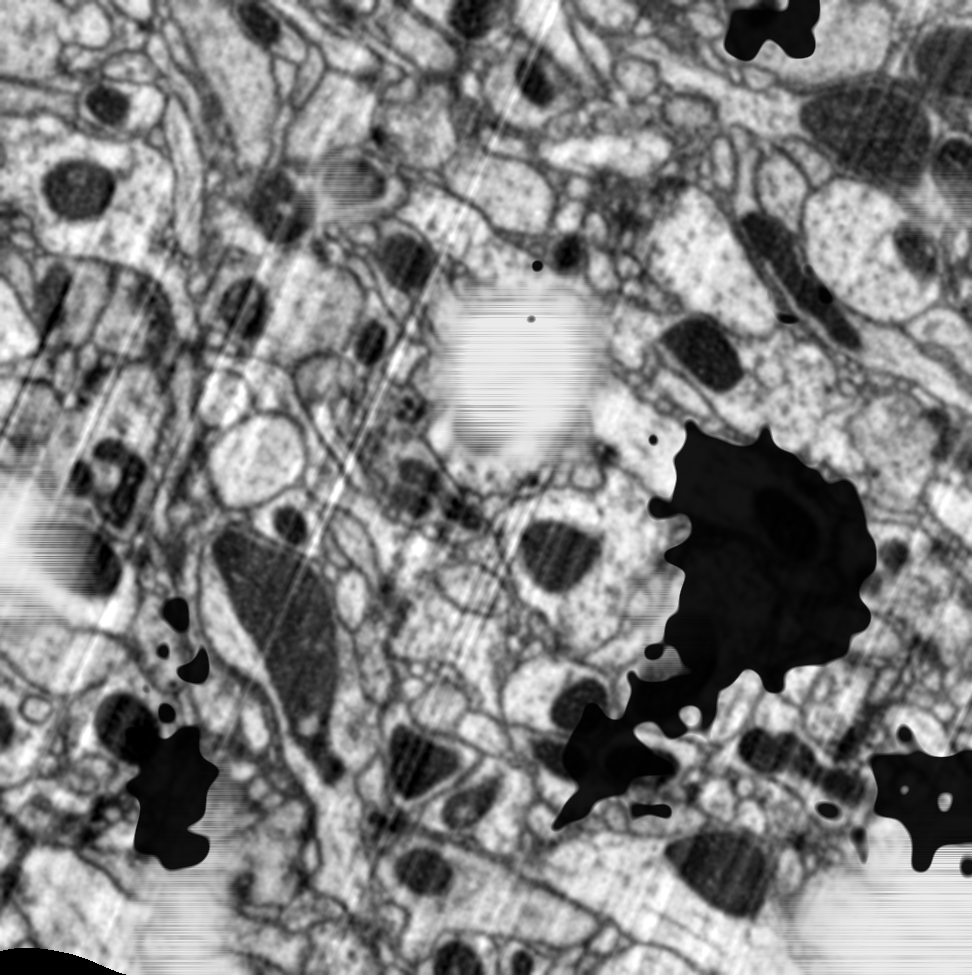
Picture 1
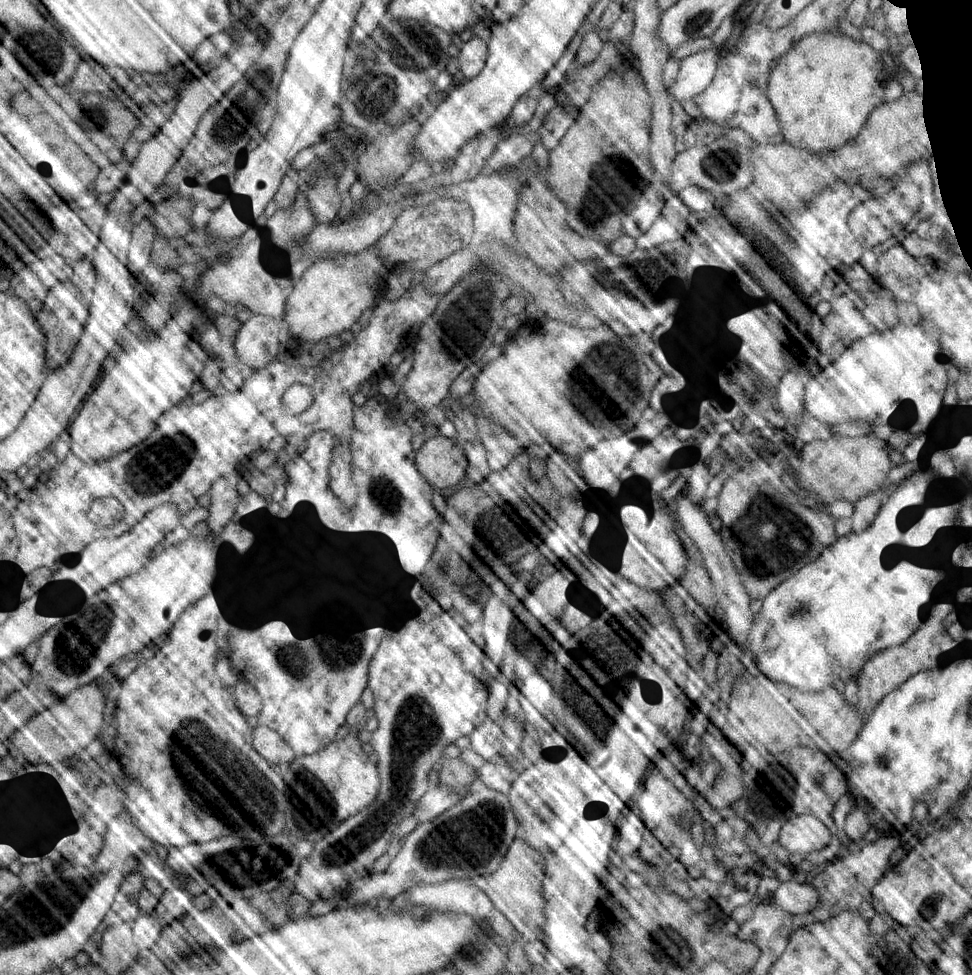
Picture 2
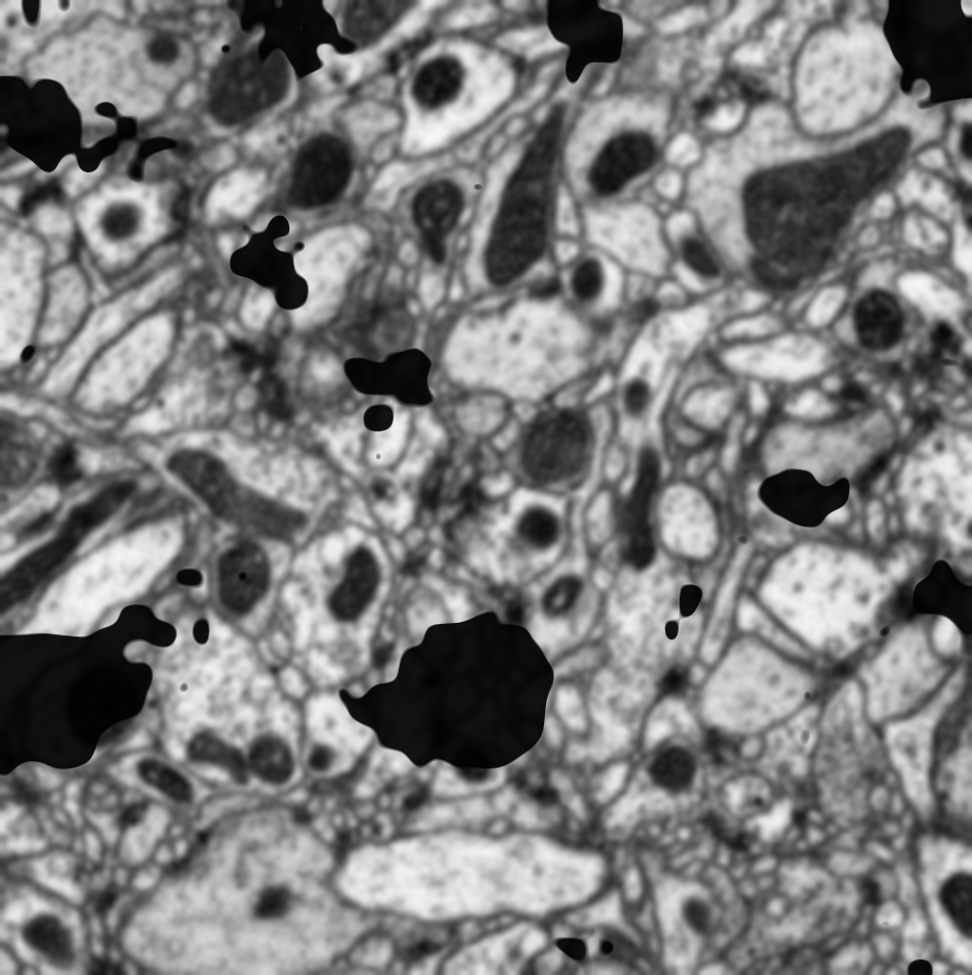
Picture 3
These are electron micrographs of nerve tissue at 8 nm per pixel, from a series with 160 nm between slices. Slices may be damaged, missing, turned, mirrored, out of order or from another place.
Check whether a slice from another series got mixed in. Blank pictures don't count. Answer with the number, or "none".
none

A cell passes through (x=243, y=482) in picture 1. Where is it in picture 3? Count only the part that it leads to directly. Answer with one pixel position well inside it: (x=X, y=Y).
(x=687, y=521)

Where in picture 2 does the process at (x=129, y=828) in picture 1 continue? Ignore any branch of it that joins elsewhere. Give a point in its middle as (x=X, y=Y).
(x=793, y=898)

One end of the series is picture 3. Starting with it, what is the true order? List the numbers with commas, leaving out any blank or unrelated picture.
3, 2, 1

